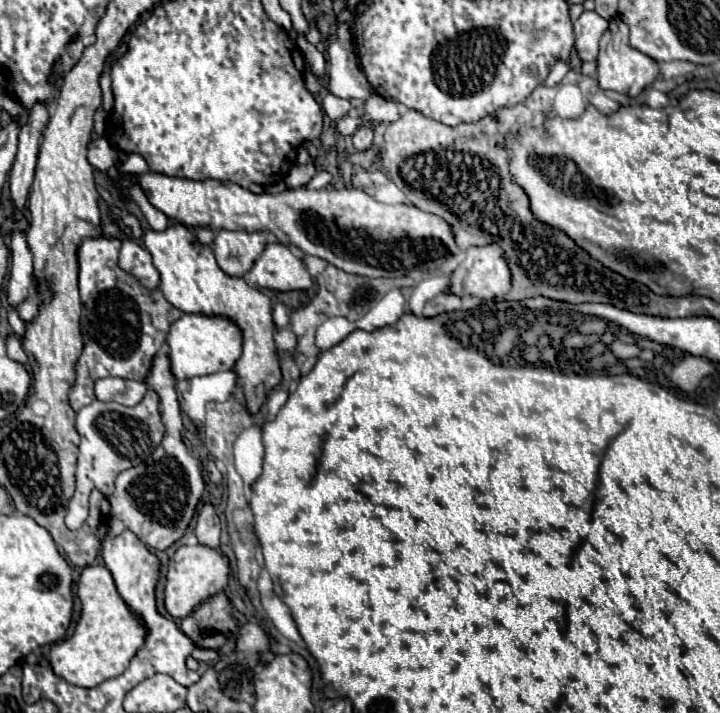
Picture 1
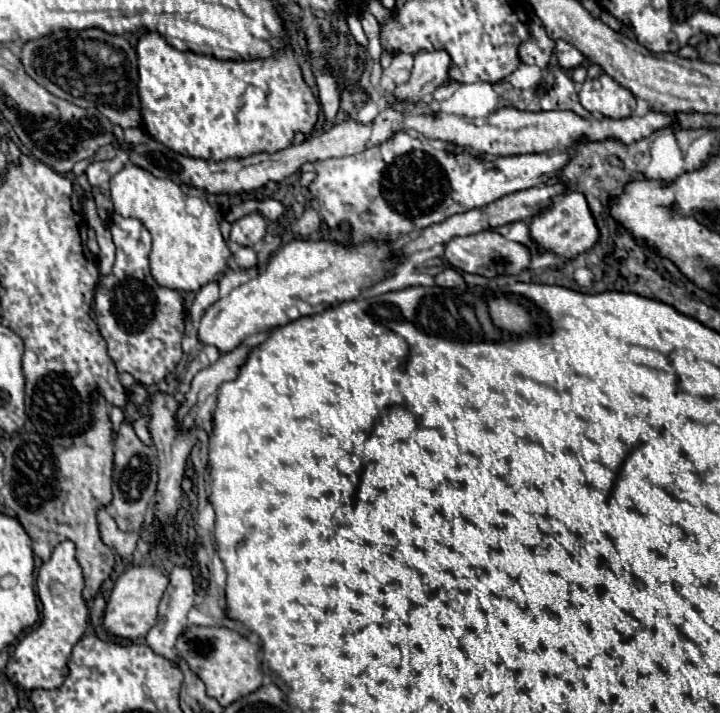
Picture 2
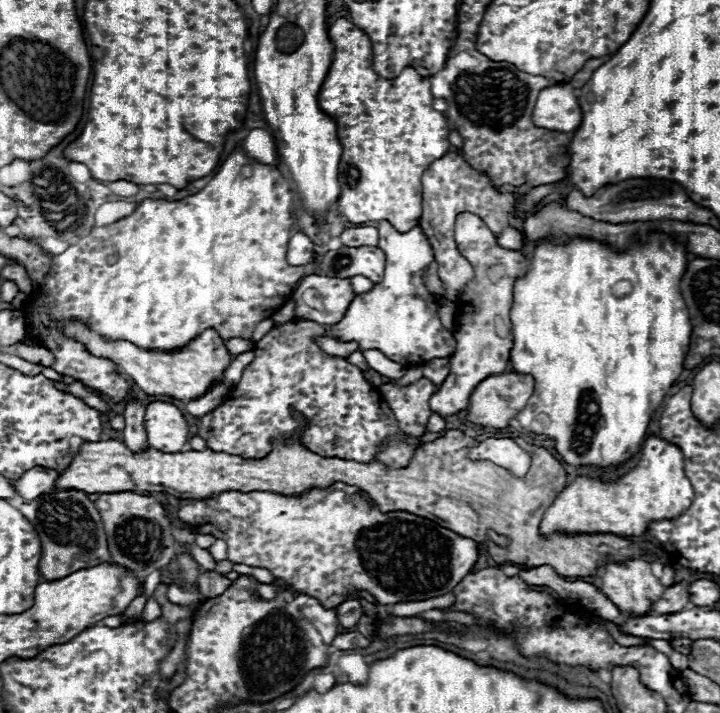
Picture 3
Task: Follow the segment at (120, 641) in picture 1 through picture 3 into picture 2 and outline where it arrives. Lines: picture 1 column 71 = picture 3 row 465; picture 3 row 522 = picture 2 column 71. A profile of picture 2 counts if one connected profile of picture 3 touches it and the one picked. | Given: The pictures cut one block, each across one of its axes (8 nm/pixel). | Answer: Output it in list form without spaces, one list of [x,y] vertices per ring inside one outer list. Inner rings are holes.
[[[64,540],[54,548],[50,560],[44,562],[38,570],[36,588],[38,588],[38,598],[42,602],[44,620],[40,620],[38,628],[32,628],[18,642],[14,654],[10,656],[10,660],[6,664],[6,676],[18,688],[52,690],[52,688],[58,688],[68,674],[66,662],[68,662],[70,650],[82,638],[82,634],[88,626],[88,606],[82,598],[84,578],[82,578],[82,570],[78,566],[74,554],[76,554],[74,544],[70,540]]]

